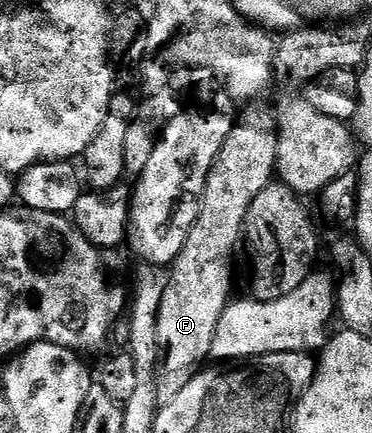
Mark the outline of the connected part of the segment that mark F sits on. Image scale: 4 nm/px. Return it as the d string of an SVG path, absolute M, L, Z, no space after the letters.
M265 103L242 108L245 110L241 117L239 113L231 135L227 135L207 175L199 215L161 293L161 309L157 313L157 396L165 403L175 399L210 360L220 317L234 296L233 248L242 244L245 217L251 211L251 203L255 203L255 195L270 185L277 172L277 118L272 108L261 104Z

